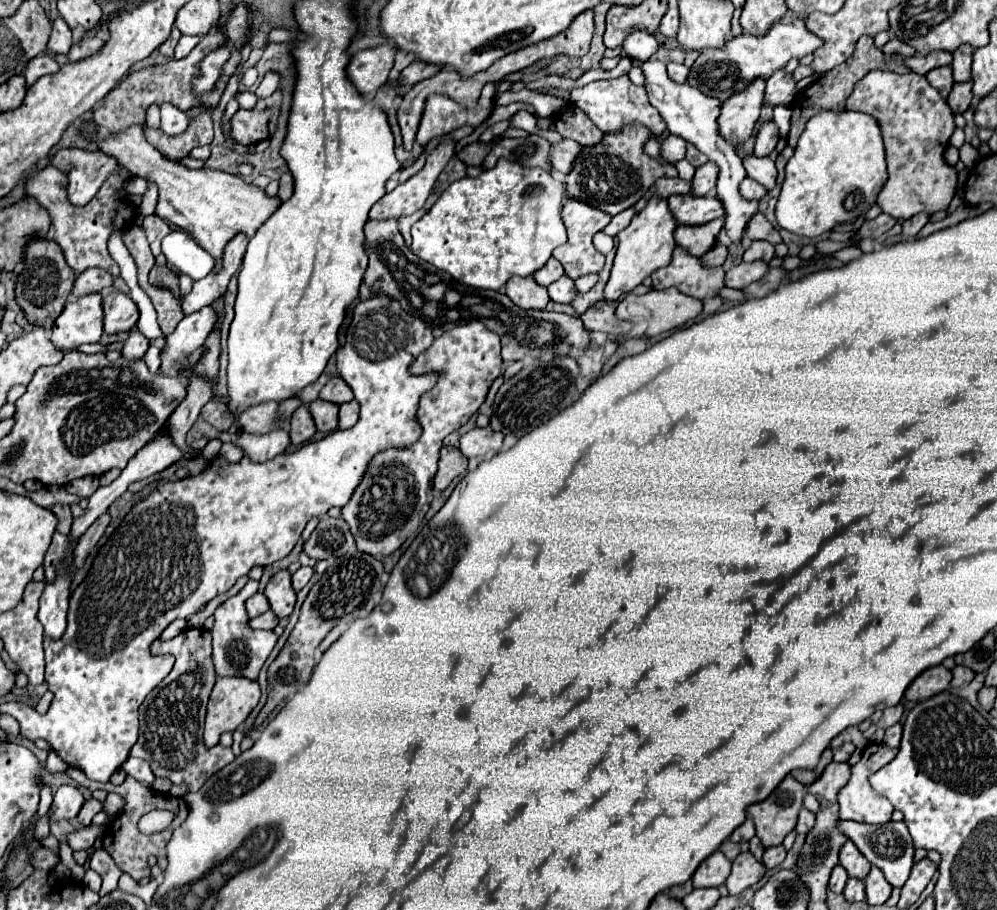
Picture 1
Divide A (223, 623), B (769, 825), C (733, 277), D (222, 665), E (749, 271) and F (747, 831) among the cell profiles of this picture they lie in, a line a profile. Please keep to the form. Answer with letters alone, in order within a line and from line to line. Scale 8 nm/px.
A D
B
C E
F

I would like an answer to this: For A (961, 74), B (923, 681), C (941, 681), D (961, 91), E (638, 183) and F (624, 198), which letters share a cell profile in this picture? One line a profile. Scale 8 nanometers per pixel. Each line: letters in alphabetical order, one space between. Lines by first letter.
A
B C
D
E F

